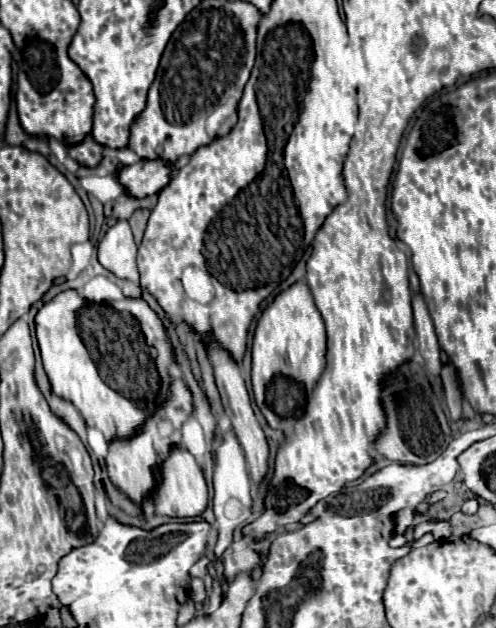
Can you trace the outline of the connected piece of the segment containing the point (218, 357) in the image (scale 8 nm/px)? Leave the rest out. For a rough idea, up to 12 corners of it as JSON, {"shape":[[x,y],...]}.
{"shape":[[211,346],[209,360],[253,484],[265,480],[269,446],[237,362]]}

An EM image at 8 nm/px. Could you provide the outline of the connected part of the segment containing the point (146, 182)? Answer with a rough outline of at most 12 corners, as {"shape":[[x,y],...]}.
{"shape":[[139,160],[117,180],[133,198],[167,186],[171,166]]}

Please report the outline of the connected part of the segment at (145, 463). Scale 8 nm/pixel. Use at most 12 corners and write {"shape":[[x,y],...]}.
{"shape":[[173,378],[167,402],[131,438],[111,440],[109,478],[133,502],[181,444],[191,392]]}

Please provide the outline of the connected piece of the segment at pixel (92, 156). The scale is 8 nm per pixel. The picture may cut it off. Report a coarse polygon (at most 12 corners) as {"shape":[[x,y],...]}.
{"shape":[[91,134],[67,152],[79,166],[99,166],[103,146]]}

